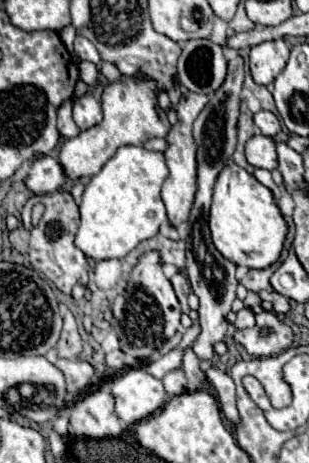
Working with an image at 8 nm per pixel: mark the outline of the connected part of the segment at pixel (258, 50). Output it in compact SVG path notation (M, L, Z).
M283 39L265 41L251 47L249 67L255 83L259 85L273 83L275 77L283 71L287 59L289 59L289 47Z

